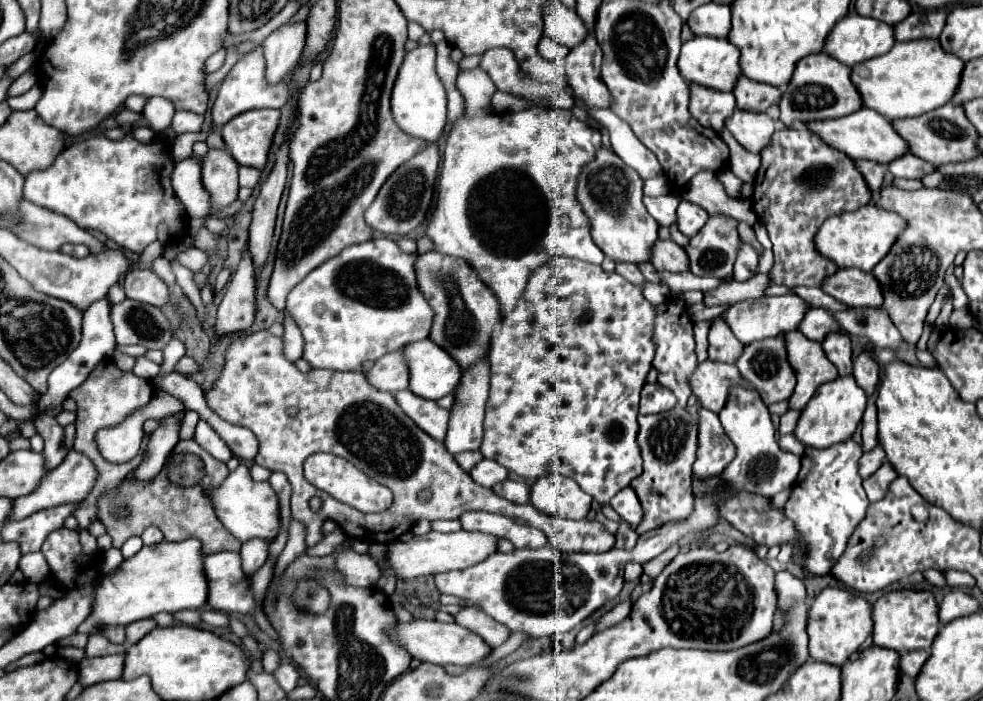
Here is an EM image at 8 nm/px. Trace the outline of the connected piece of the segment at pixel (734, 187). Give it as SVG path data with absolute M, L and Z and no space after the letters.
M728 168L726 170L722 170L722 172L718 172L718 180L726 186L726 192L734 198L734 200L742 200L742 180L738 180Z

